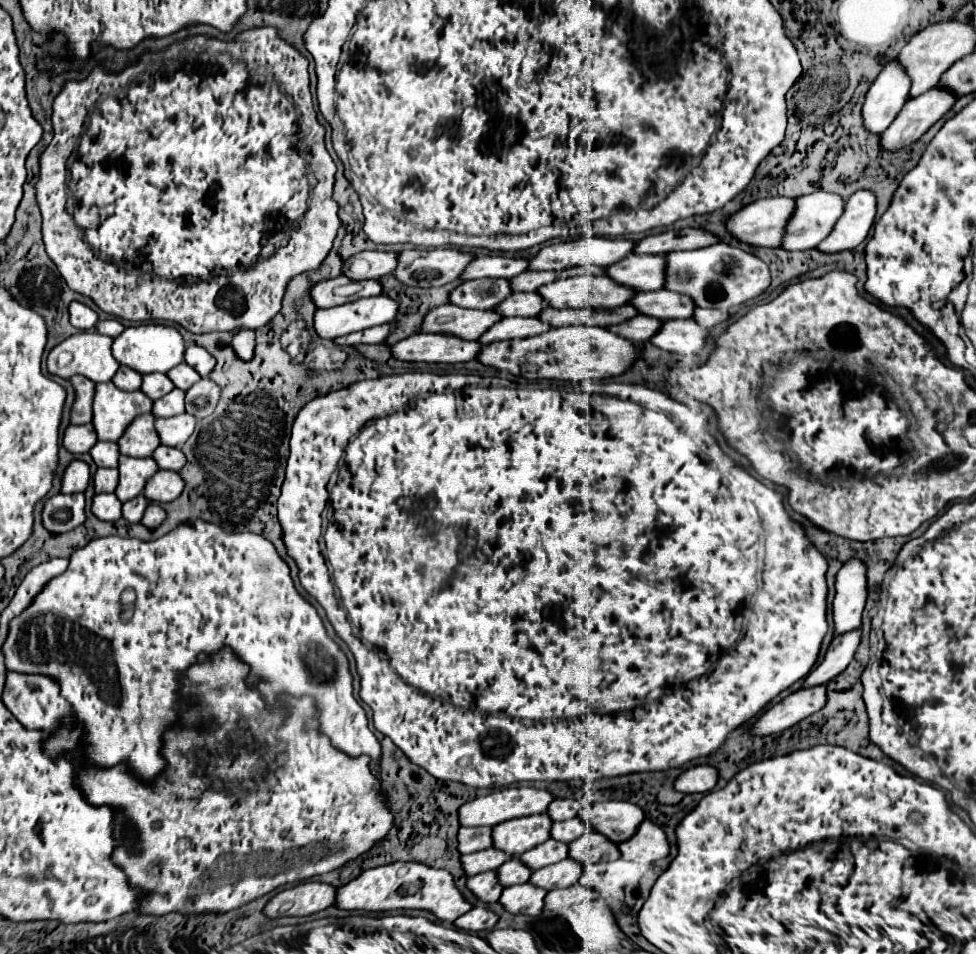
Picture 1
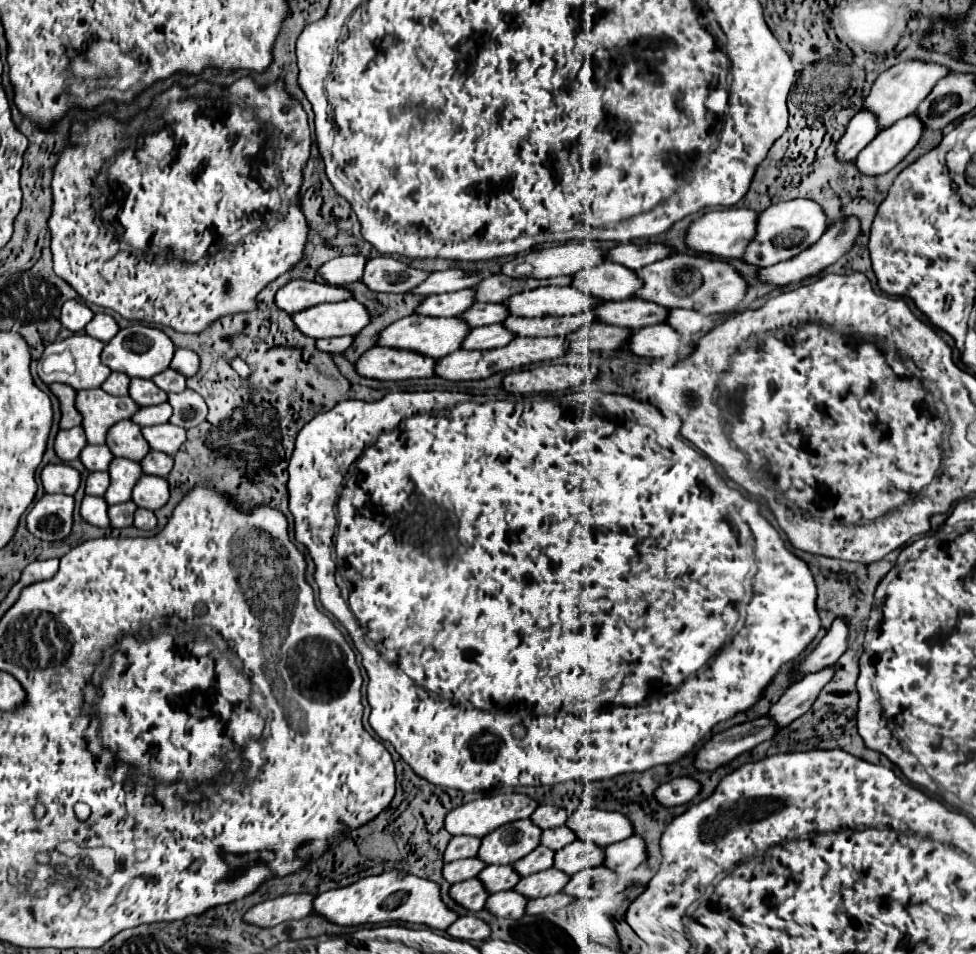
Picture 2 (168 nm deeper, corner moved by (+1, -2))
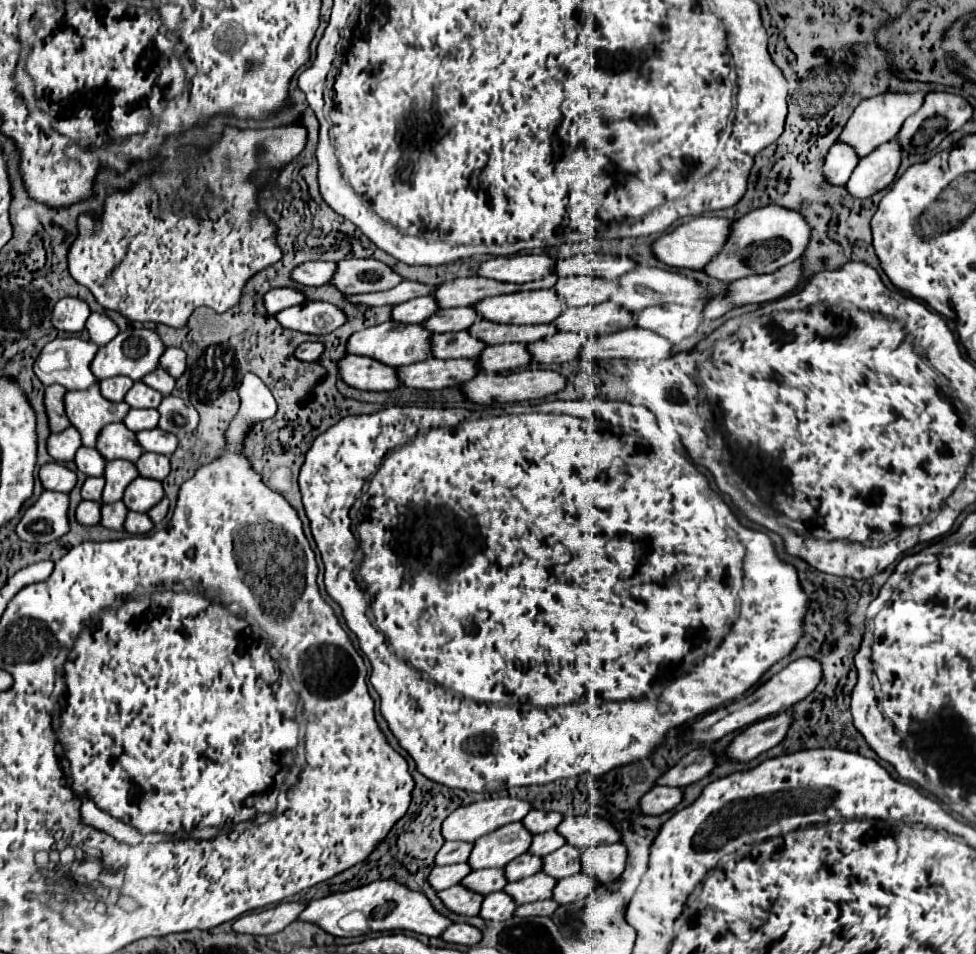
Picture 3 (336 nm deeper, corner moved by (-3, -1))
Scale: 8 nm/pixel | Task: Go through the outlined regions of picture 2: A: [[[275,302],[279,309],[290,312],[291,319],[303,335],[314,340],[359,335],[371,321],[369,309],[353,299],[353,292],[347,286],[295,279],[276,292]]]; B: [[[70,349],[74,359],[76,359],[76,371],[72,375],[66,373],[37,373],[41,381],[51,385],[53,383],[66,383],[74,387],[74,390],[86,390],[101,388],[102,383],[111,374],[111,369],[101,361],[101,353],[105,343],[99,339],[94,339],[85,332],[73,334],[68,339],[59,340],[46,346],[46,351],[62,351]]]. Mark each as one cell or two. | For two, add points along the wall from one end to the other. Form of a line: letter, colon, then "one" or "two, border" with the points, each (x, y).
A: two, border (352, 298), (334, 302), (321, 302), (291, 314)
B: one

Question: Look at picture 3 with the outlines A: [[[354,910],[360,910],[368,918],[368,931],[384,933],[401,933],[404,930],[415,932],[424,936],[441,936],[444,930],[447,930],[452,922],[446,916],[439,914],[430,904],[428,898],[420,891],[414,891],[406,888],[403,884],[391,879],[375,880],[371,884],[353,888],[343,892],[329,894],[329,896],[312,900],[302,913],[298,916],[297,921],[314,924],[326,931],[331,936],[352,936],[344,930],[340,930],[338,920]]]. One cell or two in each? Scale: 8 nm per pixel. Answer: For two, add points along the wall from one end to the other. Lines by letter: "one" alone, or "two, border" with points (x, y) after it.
A: one

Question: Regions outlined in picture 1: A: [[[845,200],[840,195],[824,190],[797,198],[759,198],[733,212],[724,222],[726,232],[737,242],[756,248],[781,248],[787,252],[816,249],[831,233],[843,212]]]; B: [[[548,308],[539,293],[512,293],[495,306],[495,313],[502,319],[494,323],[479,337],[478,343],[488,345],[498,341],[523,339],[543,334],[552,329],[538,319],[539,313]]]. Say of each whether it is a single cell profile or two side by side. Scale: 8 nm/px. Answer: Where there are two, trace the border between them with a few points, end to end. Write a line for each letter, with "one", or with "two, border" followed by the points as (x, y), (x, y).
A: two, border (795, 198), (793, 208), (779, 239), (780, 247)
B: two, border (537, 317), (506, 316), (502, 318)

